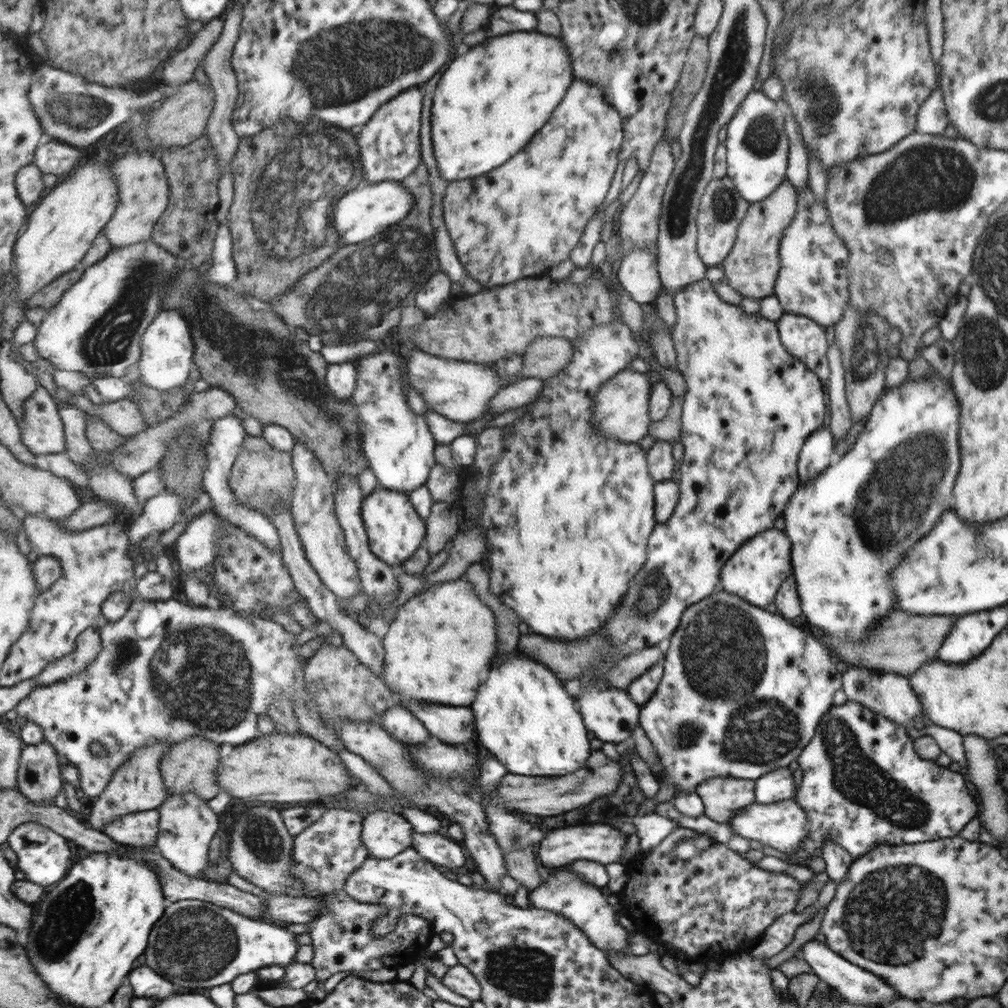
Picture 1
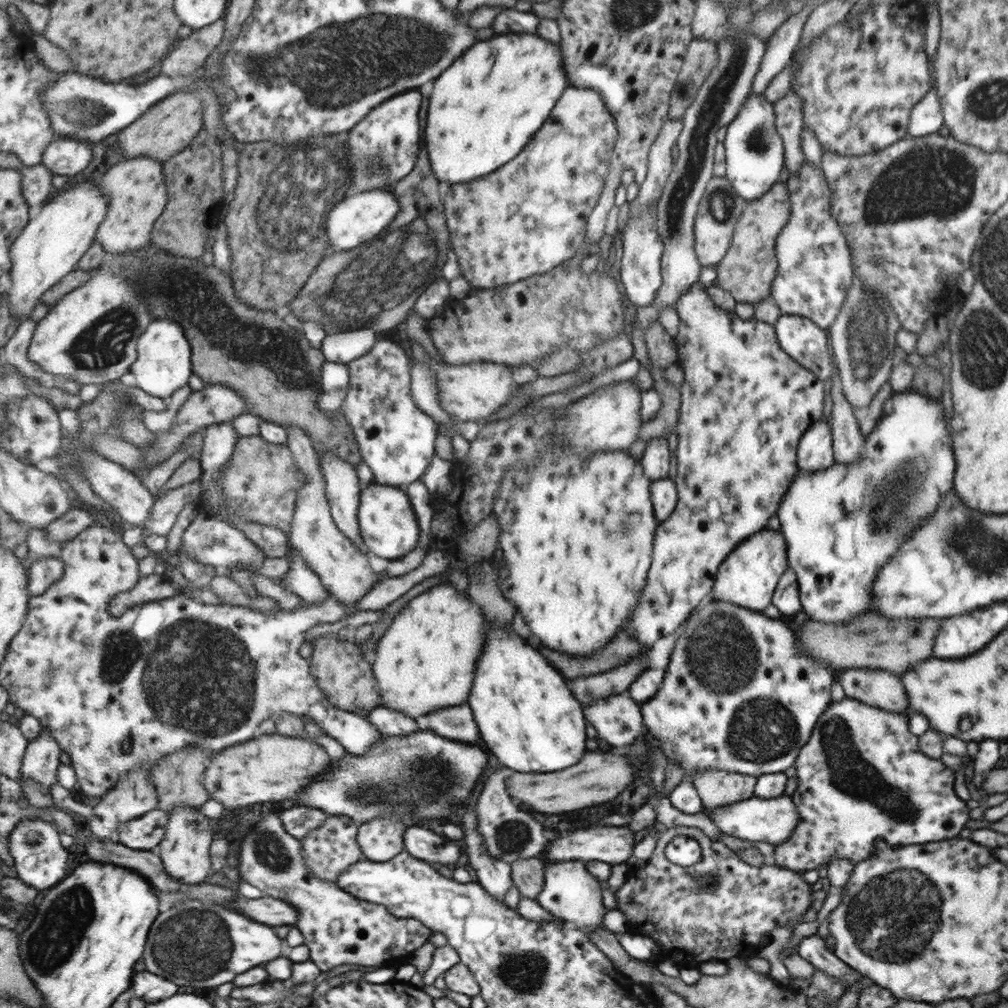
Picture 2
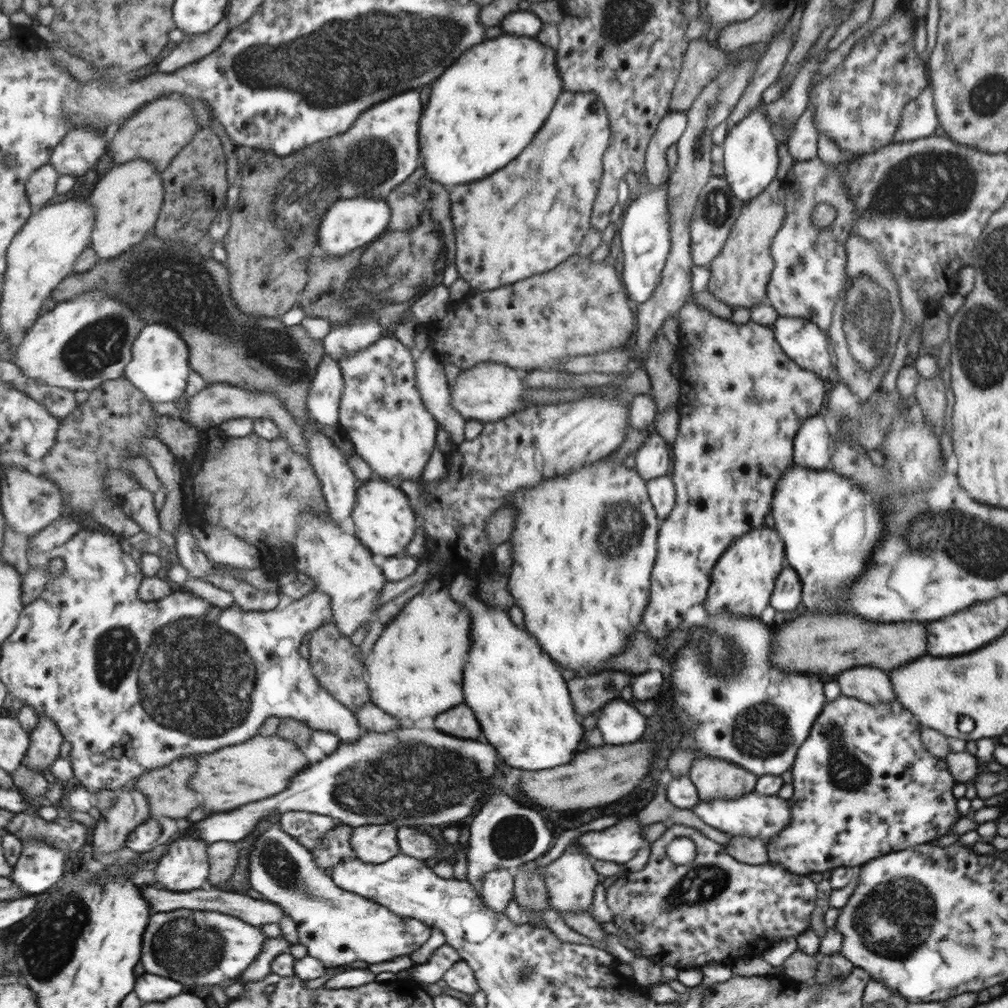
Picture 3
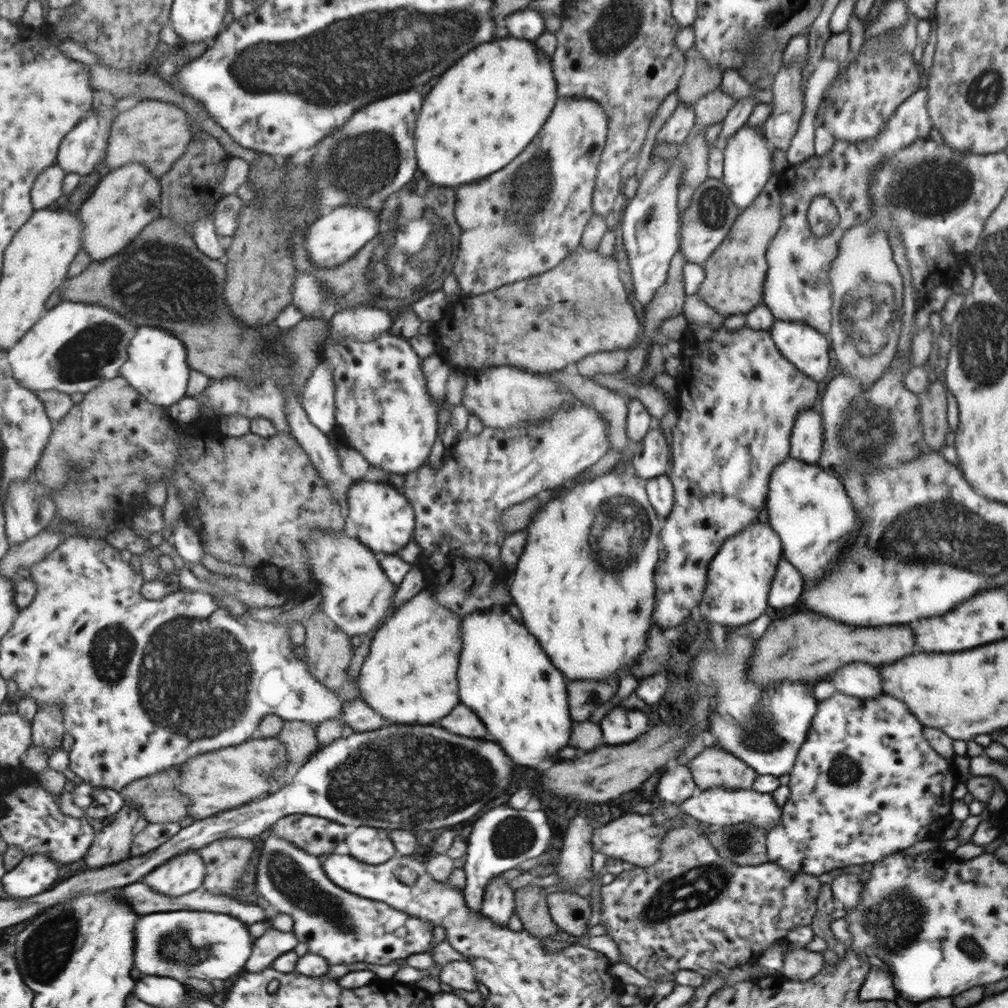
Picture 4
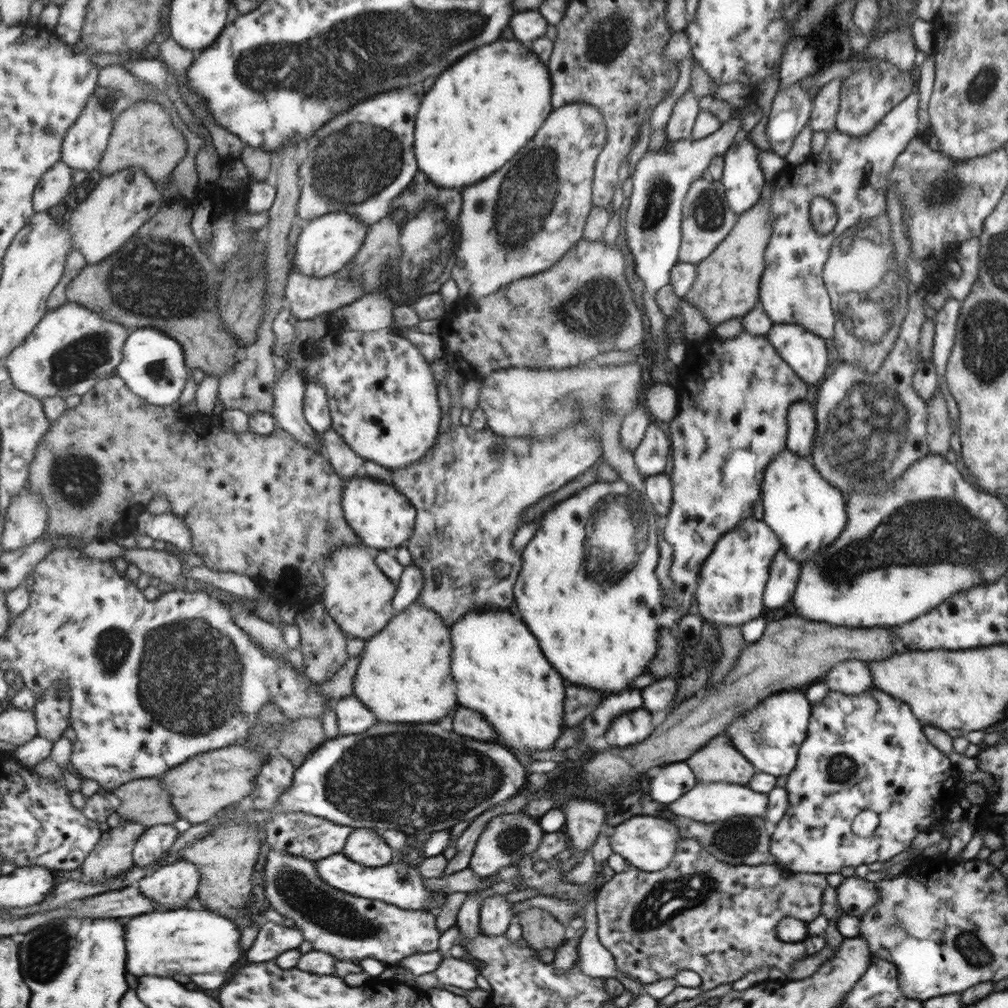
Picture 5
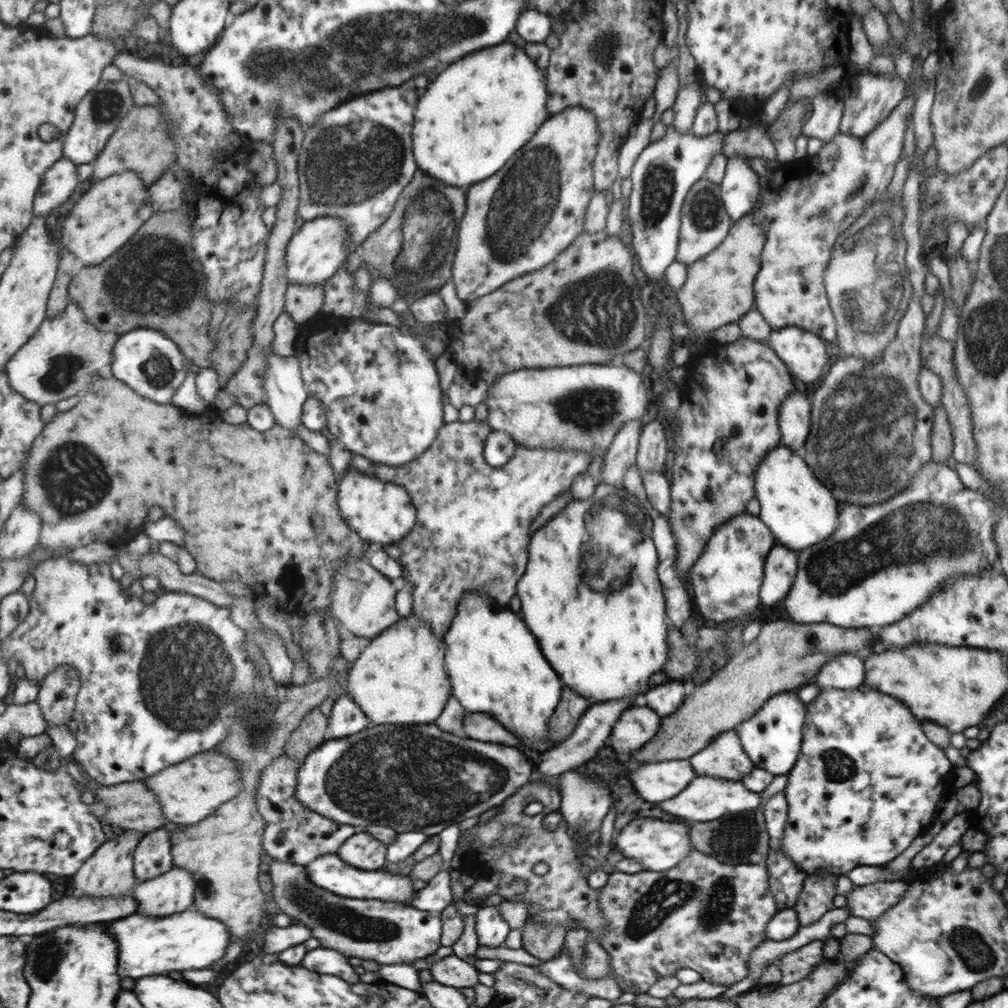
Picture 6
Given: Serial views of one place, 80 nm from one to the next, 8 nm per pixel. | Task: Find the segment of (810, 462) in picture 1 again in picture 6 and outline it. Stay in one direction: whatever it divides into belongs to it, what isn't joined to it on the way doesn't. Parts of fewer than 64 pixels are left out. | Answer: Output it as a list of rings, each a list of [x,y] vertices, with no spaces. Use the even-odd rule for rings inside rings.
[[[793,390],[779,408],[780,444],[795,450],[804,445],[809,430],[810,402]]]

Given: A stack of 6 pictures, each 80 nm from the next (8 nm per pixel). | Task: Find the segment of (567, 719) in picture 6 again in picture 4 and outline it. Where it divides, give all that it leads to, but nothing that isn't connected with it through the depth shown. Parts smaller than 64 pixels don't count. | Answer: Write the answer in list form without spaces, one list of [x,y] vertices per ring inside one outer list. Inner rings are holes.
[[[617,679],[567,681],[568,704],[574,722],[588,720],[592,710],[605,704],[616,693]]]

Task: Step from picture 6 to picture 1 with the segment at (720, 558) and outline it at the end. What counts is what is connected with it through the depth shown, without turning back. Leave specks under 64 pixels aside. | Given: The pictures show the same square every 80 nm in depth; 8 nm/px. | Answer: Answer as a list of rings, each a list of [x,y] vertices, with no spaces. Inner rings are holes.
[[[769,529],[752,536],[752,539],[733,553],[733,560],[725,564],[725,580],[721,580],[720,591],[741,597],[759,608],[771,604],[779,585],[792,574],[791,549],[789,537],[783,531]]]

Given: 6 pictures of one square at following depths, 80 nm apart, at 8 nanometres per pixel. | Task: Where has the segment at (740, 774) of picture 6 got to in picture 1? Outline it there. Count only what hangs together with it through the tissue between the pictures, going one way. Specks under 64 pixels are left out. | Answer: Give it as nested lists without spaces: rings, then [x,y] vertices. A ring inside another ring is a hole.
[[[730,776],[708,778],[695,788],[704,814],[713,822],[728,824],[730,818],[755,801],[755,781]]]

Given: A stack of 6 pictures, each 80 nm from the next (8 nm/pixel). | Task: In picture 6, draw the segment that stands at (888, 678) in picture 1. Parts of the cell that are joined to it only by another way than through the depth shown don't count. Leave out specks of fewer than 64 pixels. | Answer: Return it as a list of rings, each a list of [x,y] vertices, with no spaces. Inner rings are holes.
[[[849,653],[839,655],[821,665],[810,682],[820,690],[855,690],[864,685],[863,659]]]

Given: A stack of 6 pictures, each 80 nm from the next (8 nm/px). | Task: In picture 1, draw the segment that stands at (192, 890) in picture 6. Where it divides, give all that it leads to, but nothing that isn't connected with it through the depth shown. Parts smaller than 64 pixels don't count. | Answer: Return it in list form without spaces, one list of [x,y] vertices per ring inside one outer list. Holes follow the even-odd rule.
[[[195,792],[170,796],[158,808],[160,812],[160,831],[156,840],[157,851],[168,858],[175,868],[192,877],[201,877],[207,864],[211,862],[209,851],[219,828],[224,827],[223,815],[215,814],[207,800]]]

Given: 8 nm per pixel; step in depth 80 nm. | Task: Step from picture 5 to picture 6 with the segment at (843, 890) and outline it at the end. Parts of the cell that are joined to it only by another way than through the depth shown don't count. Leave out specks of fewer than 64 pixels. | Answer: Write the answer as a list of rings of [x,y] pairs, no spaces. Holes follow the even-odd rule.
[[[905,879],[877,881],[861,886],[852,885],[846,894],[845,904],[851,915],[873,922],[884,910],[902,899],[906,888]]]

